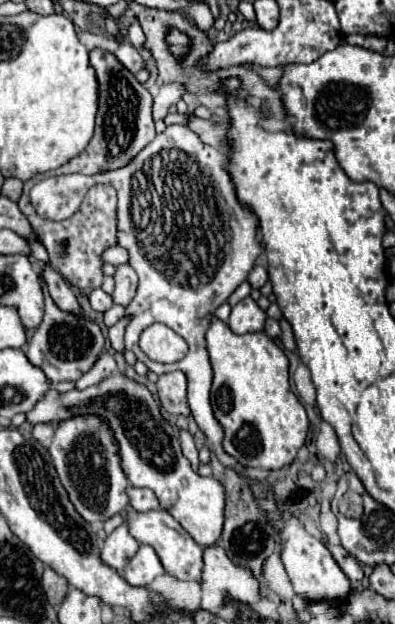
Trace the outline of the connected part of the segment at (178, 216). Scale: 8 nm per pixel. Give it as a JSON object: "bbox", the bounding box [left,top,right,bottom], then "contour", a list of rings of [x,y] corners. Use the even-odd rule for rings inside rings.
{"bbox":[31,125,263,467],"contour":[[[169,125],[125,167],[95,175],[71,173],[41,179],[31,189],[31,203],[43,219],[61,221],[79,209],[83,195],[95,183],[111,183],[115,187],[119,195],[117,245],[129,251],[129,265],[139,275],[137,293],[125,307],[125,315],[129,317],[125,347],[157,375],[169,371],[183,371],[187,375],[187,399],[191,413],[199,429],[213,443],[213,451],[223,465],[233,467],[237,461],[227,457],[221,449],[223,431],[219,429],[209,403],[213,373],[205,349],[205,333],[215,309],[223,305],[239,283],[247,279],[263,249],[257,241],[257,217],[241,213],[239,207],[239,225],[231,225],[235,215],[233,207],[239,205],[239,201],[229,173],[225,171],[225,163],[225,151],[201,143],[199,137],[195,137],[195,133],[191,133],[185,125]],[[153,323],[165,323],[187,341],[189,353],[181,361],[163,365],[151,361],[141,351],[139,337]]]}

